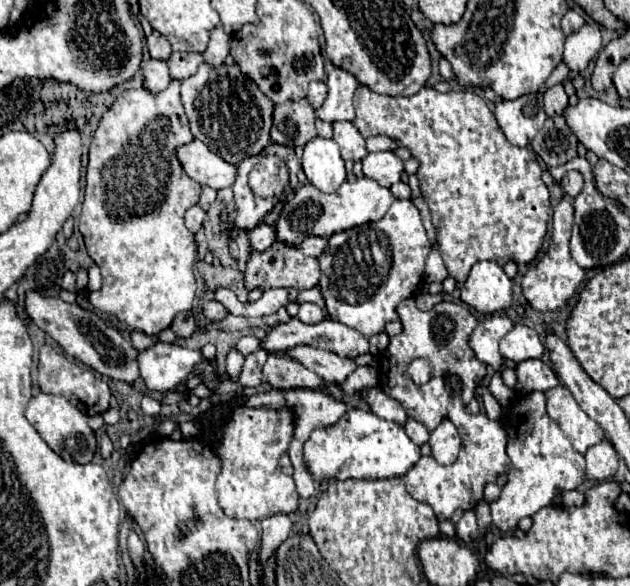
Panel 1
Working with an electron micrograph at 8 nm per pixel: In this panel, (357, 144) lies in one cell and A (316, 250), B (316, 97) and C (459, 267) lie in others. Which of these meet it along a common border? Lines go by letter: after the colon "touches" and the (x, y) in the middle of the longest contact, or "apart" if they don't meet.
A: apart
B: apart
C: touches (358, 130)

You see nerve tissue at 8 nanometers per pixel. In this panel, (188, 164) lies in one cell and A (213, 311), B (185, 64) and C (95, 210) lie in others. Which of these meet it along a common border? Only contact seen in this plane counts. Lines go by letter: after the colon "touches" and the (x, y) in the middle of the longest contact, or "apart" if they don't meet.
A: apart
B: apart
C: touches (182, 166)

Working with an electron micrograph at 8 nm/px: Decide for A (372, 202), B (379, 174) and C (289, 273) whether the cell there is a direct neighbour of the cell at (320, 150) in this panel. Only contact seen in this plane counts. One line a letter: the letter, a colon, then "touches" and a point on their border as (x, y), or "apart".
A: touches (323, 191)
B: apart
C: apart

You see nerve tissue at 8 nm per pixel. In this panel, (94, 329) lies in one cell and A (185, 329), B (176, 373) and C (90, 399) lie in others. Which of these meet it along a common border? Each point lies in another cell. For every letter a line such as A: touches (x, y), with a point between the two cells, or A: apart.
A: apart
B: touches (138, 365)
C: touches (67, 354)

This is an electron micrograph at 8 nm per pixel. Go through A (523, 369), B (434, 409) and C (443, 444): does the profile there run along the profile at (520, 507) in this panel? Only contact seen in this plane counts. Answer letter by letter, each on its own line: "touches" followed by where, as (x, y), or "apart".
A: touches (532, 391)
B: touches (506, 441)
C: apart

